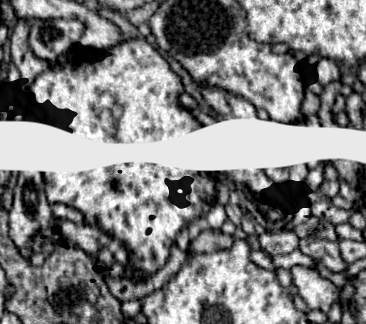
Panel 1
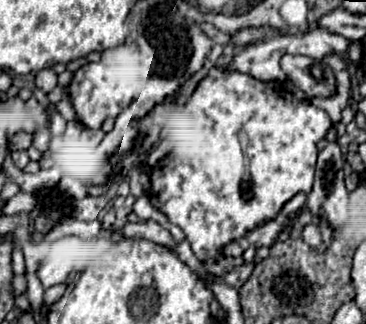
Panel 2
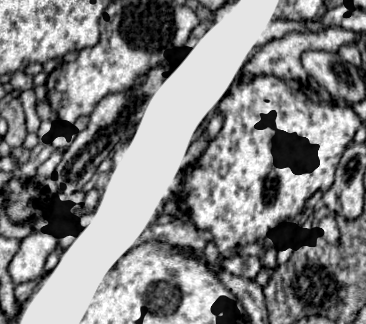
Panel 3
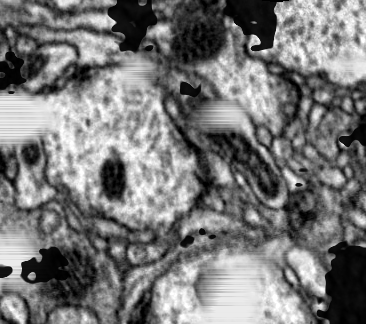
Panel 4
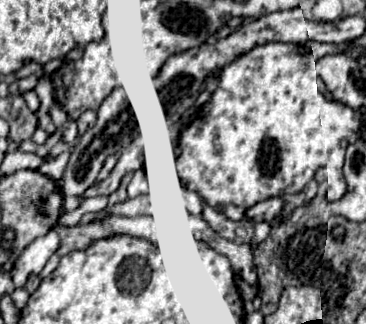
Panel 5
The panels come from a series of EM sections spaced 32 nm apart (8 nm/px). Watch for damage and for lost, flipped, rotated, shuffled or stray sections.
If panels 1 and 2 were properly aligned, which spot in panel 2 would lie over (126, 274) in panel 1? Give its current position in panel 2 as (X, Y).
(232, 266)

